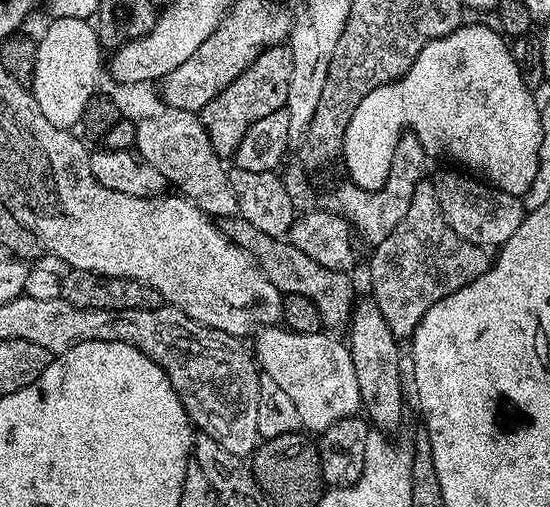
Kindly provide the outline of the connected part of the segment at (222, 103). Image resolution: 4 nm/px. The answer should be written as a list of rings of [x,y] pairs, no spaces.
[[[290,45],[270,46],[263,50],[251,66],[245,68],[223,91],[217,92],[201,111],[201,121],[209,136],[209,144],[213,144],[213,152],[220,156],[234,155],[241,144],[241,138],[261,116],[269,116],[269,112],[284,109],[289,92],[289,72],[293,68],[293,52]]]

